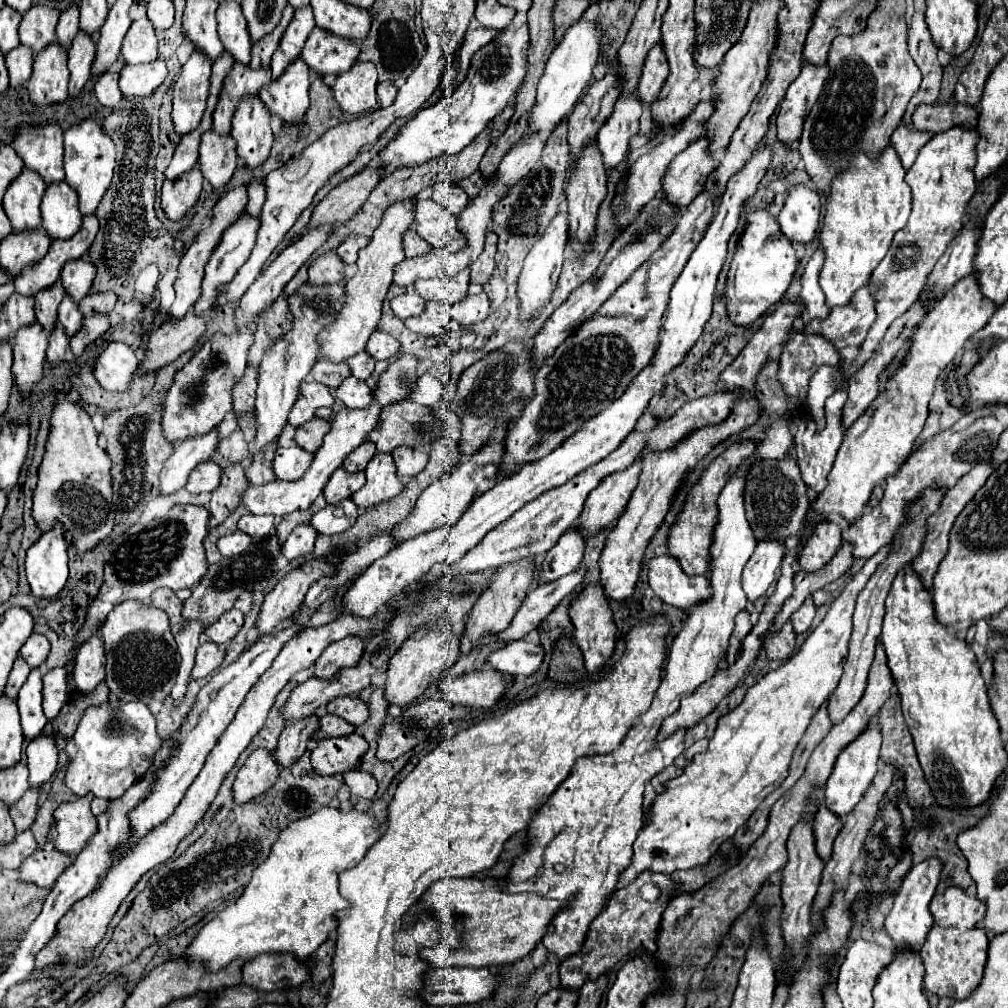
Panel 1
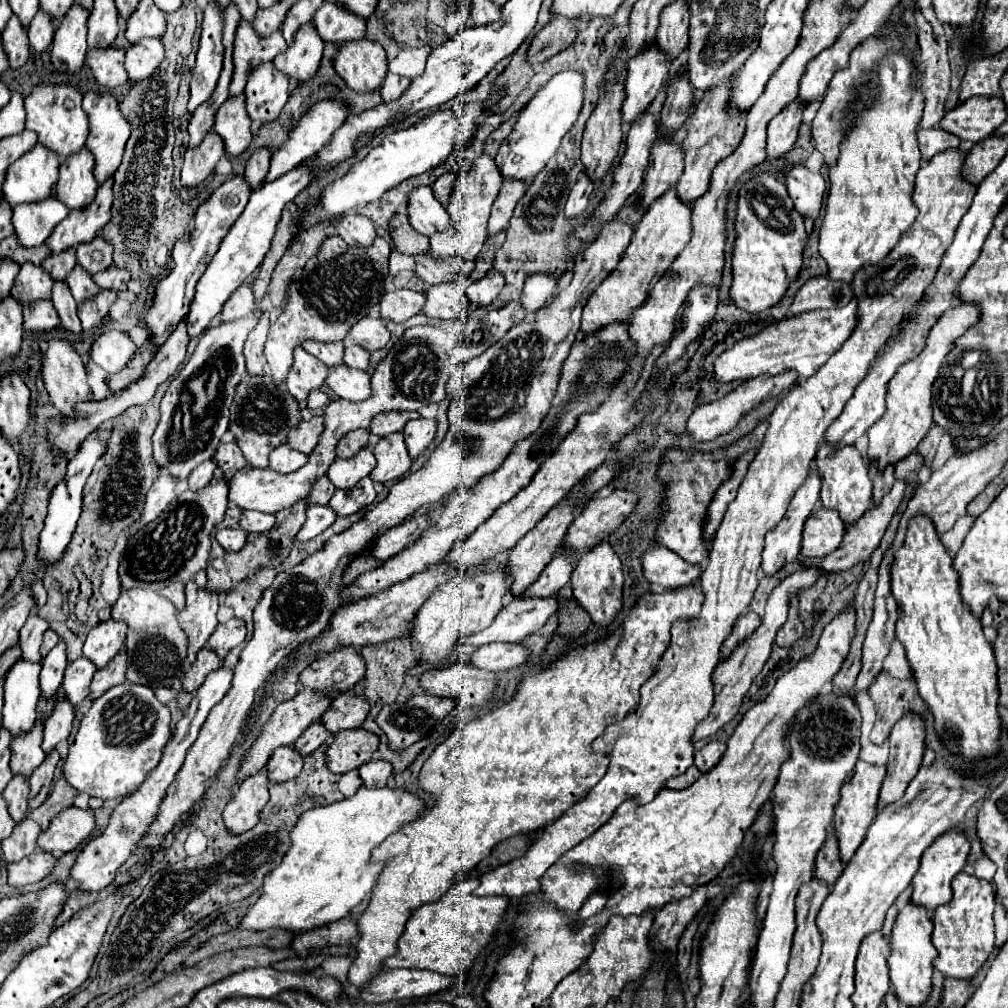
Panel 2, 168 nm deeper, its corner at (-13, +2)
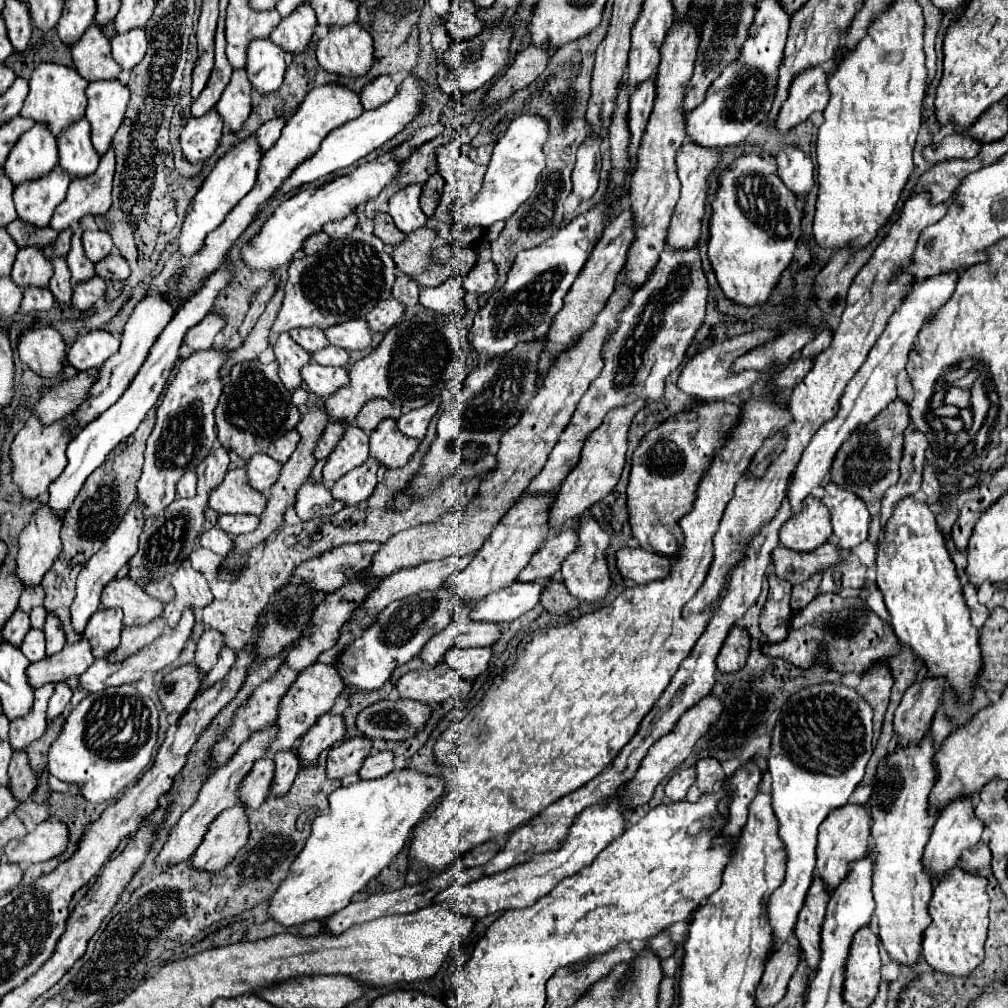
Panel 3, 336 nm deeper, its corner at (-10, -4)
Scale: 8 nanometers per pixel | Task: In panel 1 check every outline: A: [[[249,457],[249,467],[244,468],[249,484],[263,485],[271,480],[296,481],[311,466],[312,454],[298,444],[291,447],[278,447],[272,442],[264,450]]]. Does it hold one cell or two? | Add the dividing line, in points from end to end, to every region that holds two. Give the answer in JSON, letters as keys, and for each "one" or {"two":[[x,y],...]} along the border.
{"A":{"two":[[278,447],[271,459],[272,471],[276,477]]}}

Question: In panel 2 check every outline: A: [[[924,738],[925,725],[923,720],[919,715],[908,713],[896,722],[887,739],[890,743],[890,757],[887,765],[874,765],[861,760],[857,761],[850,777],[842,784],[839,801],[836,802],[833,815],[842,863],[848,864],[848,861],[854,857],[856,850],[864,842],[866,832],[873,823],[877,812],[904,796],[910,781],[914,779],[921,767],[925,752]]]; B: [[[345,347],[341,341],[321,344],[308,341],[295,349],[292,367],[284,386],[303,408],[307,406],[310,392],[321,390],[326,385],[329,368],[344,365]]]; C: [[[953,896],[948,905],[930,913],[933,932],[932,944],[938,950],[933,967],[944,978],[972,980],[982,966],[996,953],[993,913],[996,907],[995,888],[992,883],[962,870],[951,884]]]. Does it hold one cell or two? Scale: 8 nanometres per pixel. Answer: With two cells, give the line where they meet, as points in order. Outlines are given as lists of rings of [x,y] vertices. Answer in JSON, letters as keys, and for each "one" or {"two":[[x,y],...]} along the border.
{"A":{"two":[[887,765],[875,805],[876,812]]},"B":{"two":[[303,346],[306,351],[329,367]]},"C":"one"}

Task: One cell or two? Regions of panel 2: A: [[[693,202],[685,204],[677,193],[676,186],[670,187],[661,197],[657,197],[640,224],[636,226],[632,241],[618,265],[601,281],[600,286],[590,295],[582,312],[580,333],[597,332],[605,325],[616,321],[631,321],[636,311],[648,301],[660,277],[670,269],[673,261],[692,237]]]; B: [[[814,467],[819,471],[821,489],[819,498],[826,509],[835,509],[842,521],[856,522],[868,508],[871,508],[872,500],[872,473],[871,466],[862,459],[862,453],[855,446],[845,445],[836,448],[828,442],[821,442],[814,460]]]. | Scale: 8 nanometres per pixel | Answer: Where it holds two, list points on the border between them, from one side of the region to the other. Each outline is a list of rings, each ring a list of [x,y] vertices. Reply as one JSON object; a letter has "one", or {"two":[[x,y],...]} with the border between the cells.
{"A":"one","B":"one"}

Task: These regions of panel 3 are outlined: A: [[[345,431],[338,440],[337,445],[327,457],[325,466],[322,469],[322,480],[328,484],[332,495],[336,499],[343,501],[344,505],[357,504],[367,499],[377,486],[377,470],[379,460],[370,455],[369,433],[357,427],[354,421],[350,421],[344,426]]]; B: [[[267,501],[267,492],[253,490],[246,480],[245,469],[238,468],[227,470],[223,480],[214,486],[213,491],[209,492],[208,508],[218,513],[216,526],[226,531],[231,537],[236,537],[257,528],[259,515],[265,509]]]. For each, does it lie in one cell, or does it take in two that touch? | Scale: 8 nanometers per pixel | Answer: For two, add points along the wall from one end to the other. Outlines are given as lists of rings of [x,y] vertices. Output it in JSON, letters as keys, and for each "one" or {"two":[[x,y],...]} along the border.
{"A":{"two":[[369,454],[366,459],[346,471],[331,486]]},"B":{"two":[[218,514],[249,513],[258,516]]}}

